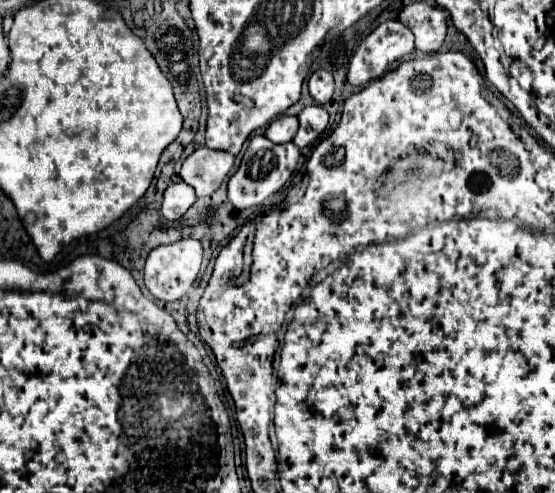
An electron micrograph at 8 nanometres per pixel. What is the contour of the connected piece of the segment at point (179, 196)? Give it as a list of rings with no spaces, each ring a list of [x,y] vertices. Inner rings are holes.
[[[175,183],[169,185],[163,203],[161,203],[161,213],[167,221],[177,221],[193,203],[195,203],[195,191],[187,183]]]

